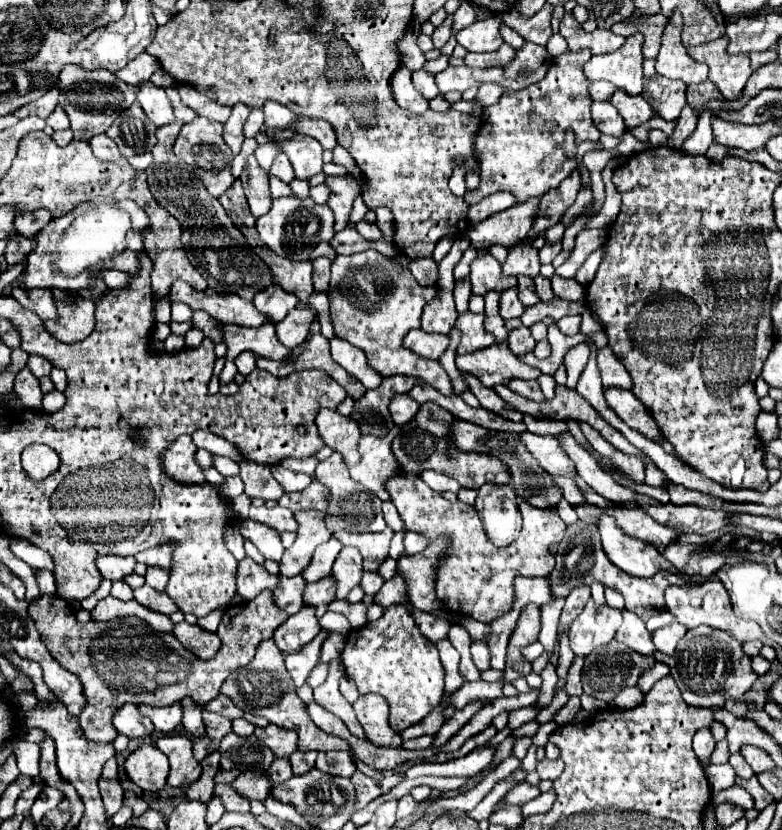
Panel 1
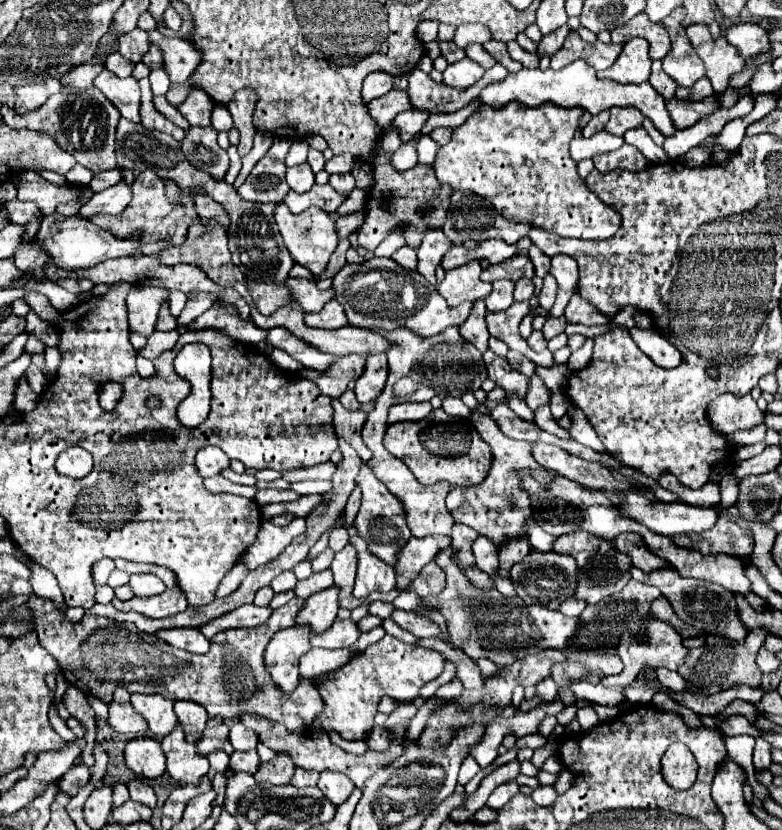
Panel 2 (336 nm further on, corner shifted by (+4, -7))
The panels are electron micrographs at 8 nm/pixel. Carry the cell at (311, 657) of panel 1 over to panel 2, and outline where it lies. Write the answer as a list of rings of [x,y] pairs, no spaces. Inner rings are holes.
[[[335,619],[331,629],[327,629],[323,635],[317,635],[311,639],[315,647],[325,647],[325,649],[341,649],[341,647],[351,647],[359,639],[361,631],[355,621],[351,619]]]

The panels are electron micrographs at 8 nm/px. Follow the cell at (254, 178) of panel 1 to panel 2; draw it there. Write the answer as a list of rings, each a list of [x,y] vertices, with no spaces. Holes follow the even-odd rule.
[[[275,137],[273,147],[267,151],[267,155],[253,167],[251,175],[245,179],[245,183],[237,189],[237,193],[255,203],[281,203],[283,197],[289,191],[289,185],[285,181],[285,157],[291,147],[291,139]]]

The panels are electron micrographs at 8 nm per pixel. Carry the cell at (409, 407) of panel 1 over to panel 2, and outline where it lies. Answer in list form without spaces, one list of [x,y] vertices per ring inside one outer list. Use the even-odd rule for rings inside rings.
[[[399,403],[389,409],[389,423],[397,421],[419,421],[431,413],[431,403]]]

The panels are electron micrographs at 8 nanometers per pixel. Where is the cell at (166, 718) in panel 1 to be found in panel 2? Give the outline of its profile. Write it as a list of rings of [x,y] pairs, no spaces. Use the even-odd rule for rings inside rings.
[[[133,693],[131,705],[135,707],[137,713],[141,713],[145,717],[145,721],[149,723],[149,731],[157,737],[165,737],[177,725],[173,703],[169,699],[157,695],[157,693],[155,695]]]

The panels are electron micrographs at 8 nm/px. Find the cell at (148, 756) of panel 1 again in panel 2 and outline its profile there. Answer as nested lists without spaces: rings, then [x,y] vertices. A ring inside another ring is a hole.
[[[141,735],[127,741],[125,763],[133,773],[143,779],[155,779],[165,773],[165,757],[161,743],[151,735]]]

